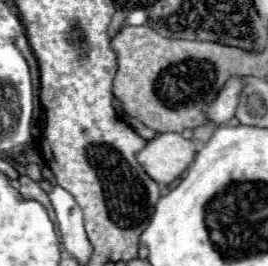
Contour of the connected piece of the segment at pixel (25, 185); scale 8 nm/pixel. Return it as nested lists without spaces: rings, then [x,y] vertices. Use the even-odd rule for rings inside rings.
[[[21,176],[21,178],[19,178],[19,182],[21,182],[21,188],[19,188],[21,196],[25,196],[25,198],[33,198],[33,200],[39,200],[39,202],[43,202],[43,204],[45,204],[45,208],[49,210],[47,194],[43,192],[43,188],[41,188],[37,182],[33,182],[29,176]]]

